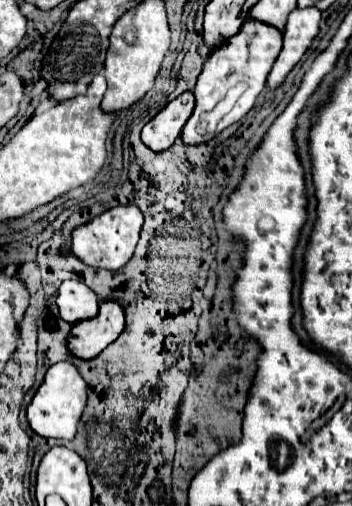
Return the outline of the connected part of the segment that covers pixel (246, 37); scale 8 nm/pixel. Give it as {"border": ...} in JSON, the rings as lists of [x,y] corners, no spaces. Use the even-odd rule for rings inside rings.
{"border":[[[247,17],[247,21],[241,25],[239,33],[235,33],[233,37],[225,39],[225,43],[221,43],[219,47],[211,49],[205,63],[203,63],[203,71],[197,79],[197,85],[193,89],[195,93],[195,109],[193,109],[193,115],[191,119],[187,121],[187,125],[183,127],[181,131],[181,139],[183,143],[187,145],[199,145],[199,143],[207,143],[209,139],[213,139],[217,133],[221,133],[225,127],[237,123],[239,119],[243,119],[249,109],[255,105],[257,97],[261,95],[261,91],[265,89],[265,83],[267,83],[267,75],[271,73],[271,67],[281,51],[281,31],[277,27],[271,27],[263,21],[257,21],[257,19],[251,19]],[[239,81],[247,81],[247,91],[239,97],[237,105],[219,121],[219,125],[215,129],[209,127],[207,119],[205,119],[205,113],[213,111],[213,107],[225,97],[225,93],[235,87]]]}

